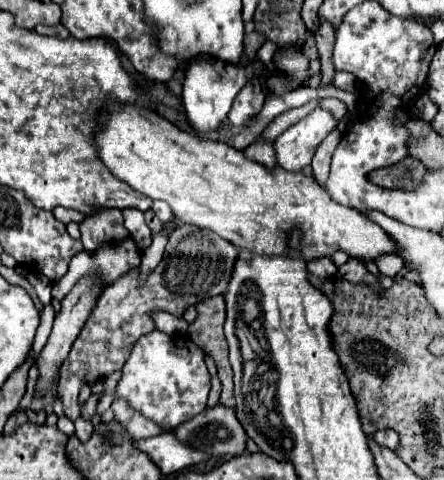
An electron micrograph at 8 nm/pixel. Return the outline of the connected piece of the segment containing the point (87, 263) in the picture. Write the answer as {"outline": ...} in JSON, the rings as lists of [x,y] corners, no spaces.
{"outline":[[[131,238],[119,244],[101,246],[93,254],[79,252],[77,256],[73,256],[69,264],[69,272],[52,286],[51,296],[55,300],[63,300],[83,274],[101,274],[105,278],[105,284],[111,284],[119,276],[127,274],[131,268],[139,266],[139,262],[141,262],[141,254],[137,252]]]}

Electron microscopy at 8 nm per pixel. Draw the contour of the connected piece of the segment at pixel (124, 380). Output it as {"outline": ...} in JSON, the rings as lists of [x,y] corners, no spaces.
{"outline":[[[151,332],[137,340],[123,376],[117,384],[117,398],[125,398],[131,408],[155,420],[167,430],[177,428],[189,418],[201,414],[207,406],[211,376],[203,362],[203,352],[191,338],[173,338],[165,332]]]}

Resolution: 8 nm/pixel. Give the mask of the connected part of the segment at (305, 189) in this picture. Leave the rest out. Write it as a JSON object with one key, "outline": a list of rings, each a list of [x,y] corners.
{"outline":[[[109,106],[101,112],[101,132],[95,136],[99,146],[99,156],[103,164],[123,182],[127,182],[133,190],[149,196],[151,200],[163,200],[173,208],[173,214],[183,224],[193,224],[201,228],[209,228],[231,244],[267,256],[287,256],[289,240],[293,230],[301,232],[301,258],[305,262],[333,256],[337,250],[343,250],[349,258],[357,258],[363,262],[373,262],[385,254],[399,254],[401,248],[393,238],[365,214],[341,206],[329,198],[329,194],[317,184],[313,176],[305,176],[303,172],[287,172],[279,166],[267,168],[255,160],[243,156],[243,152],[235,150],[227,142],[211,142],[203,140],[193,132],[183,132],[167,118],[141,110],[137,106]]]}

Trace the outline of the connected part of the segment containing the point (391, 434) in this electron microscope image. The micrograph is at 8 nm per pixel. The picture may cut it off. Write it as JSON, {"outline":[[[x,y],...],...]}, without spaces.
{"outline":[[[379,430],[375,434],[375,440],[377,440],[377,444],[381,444],[385,448],[391,448],[391,450],[395,450],[397,444],[399,444],[399,438],[397,438],[395,430]]]}

